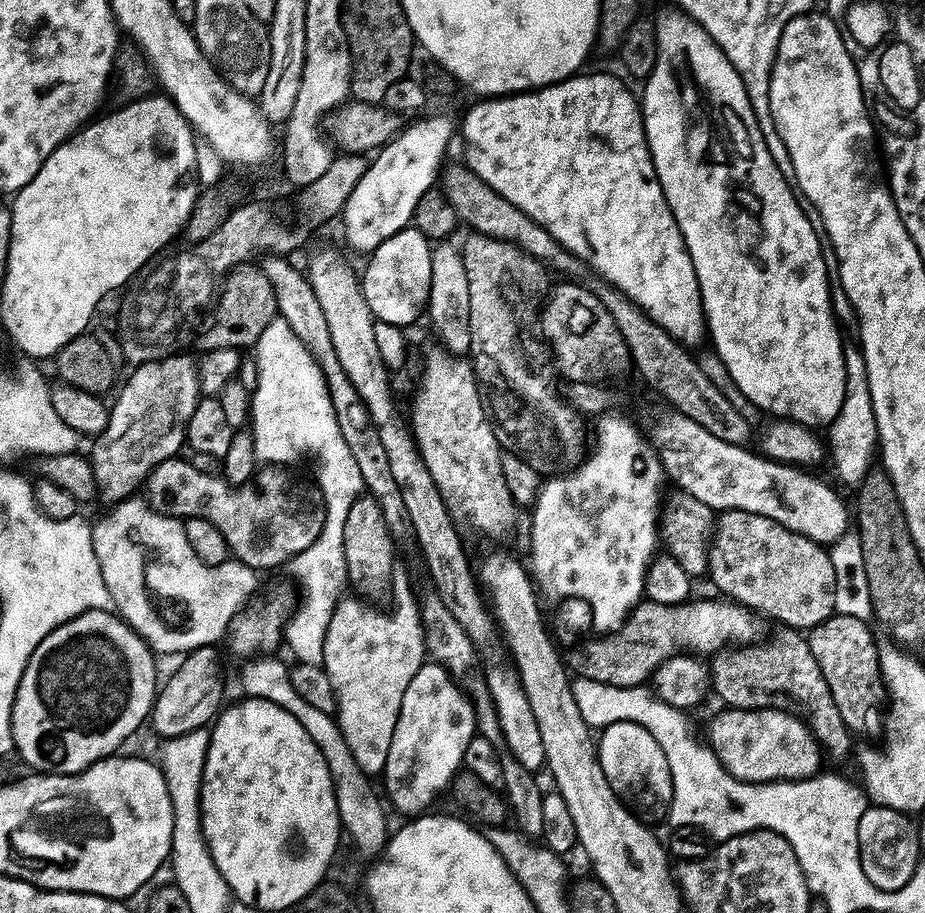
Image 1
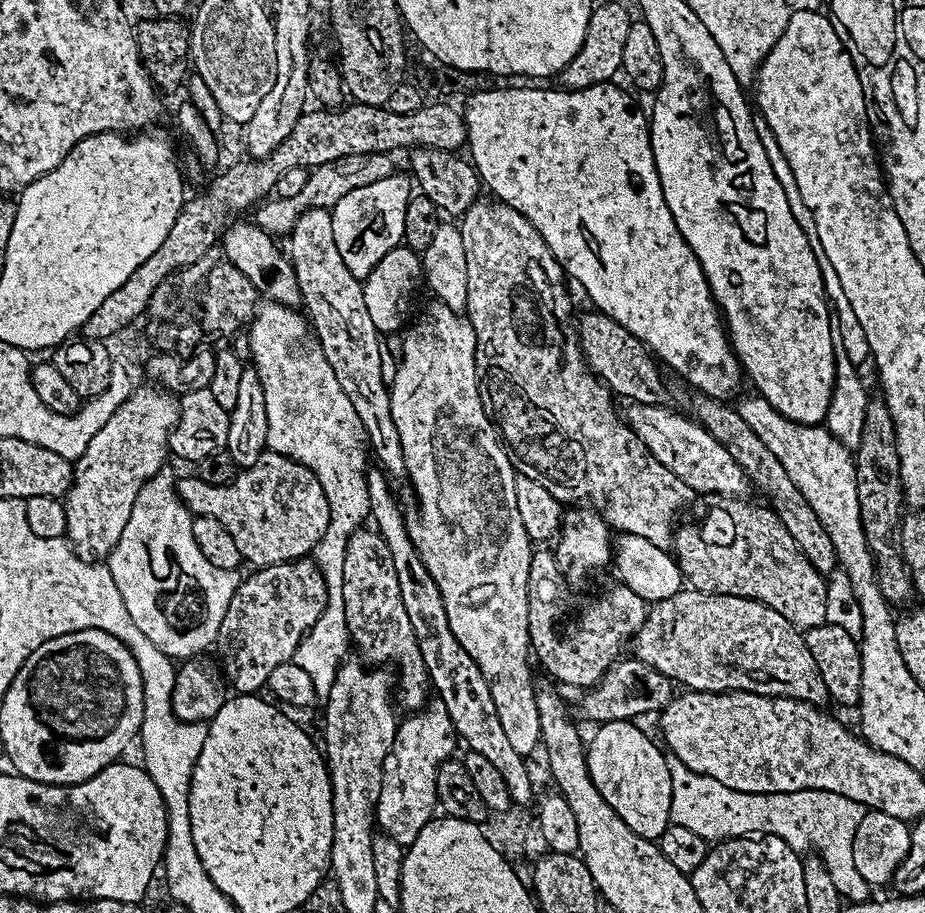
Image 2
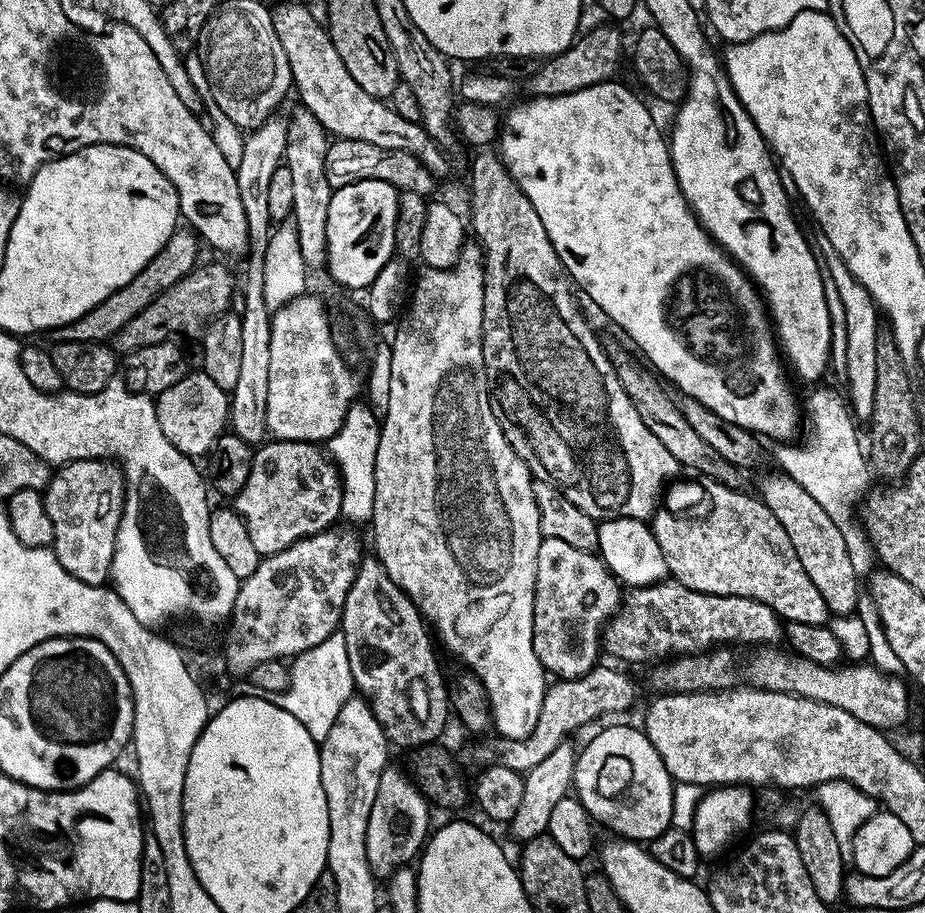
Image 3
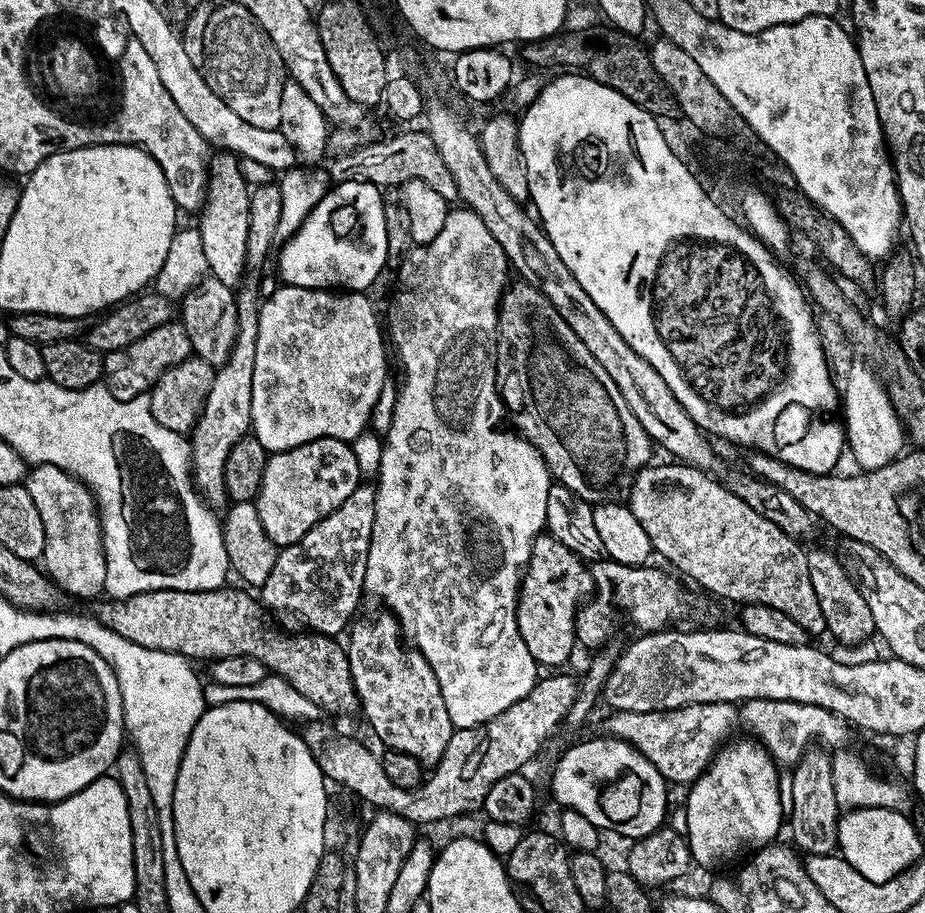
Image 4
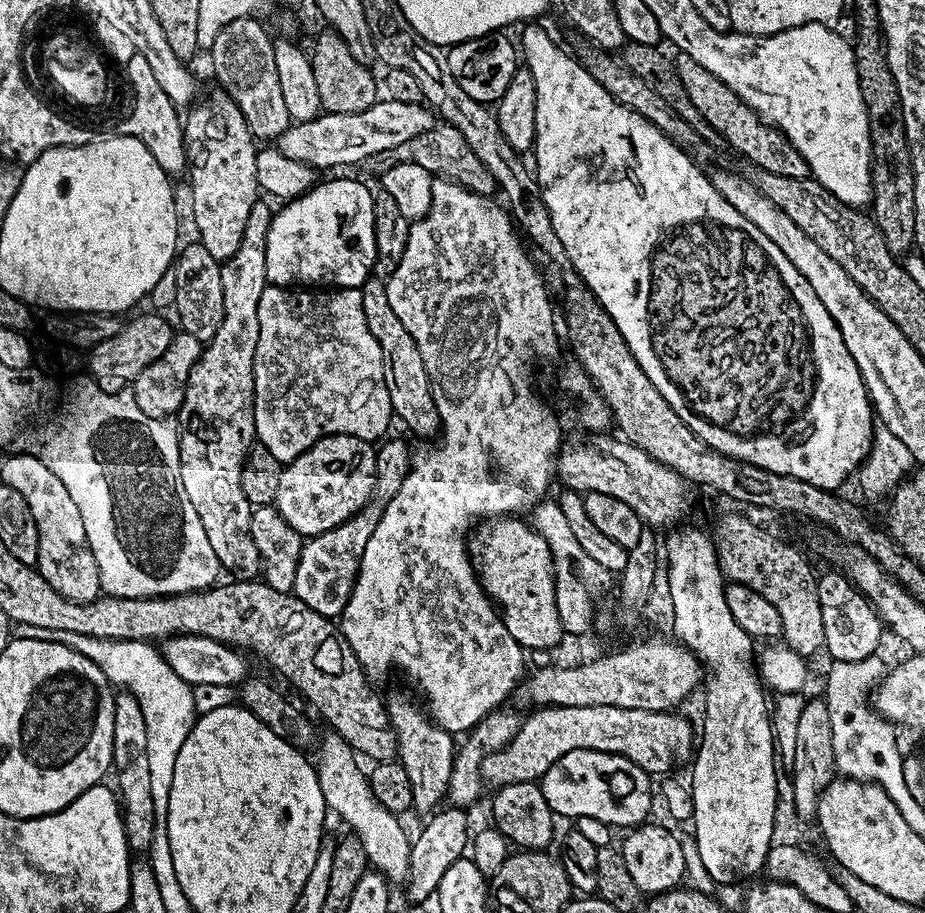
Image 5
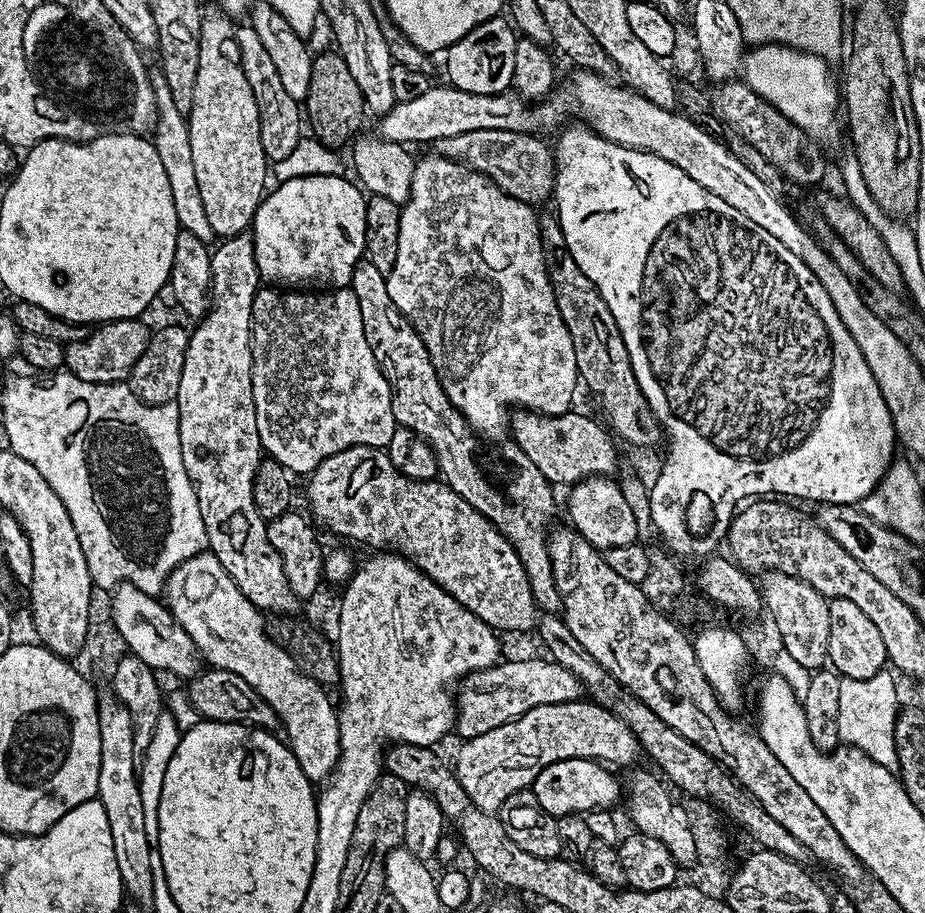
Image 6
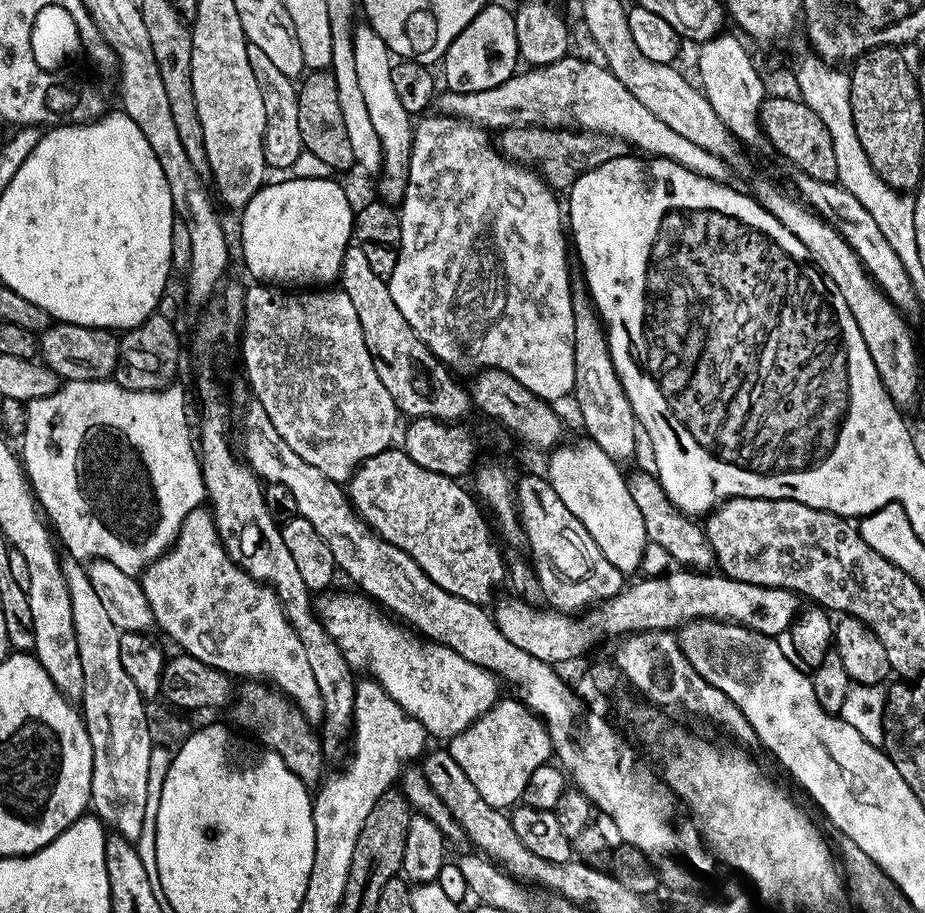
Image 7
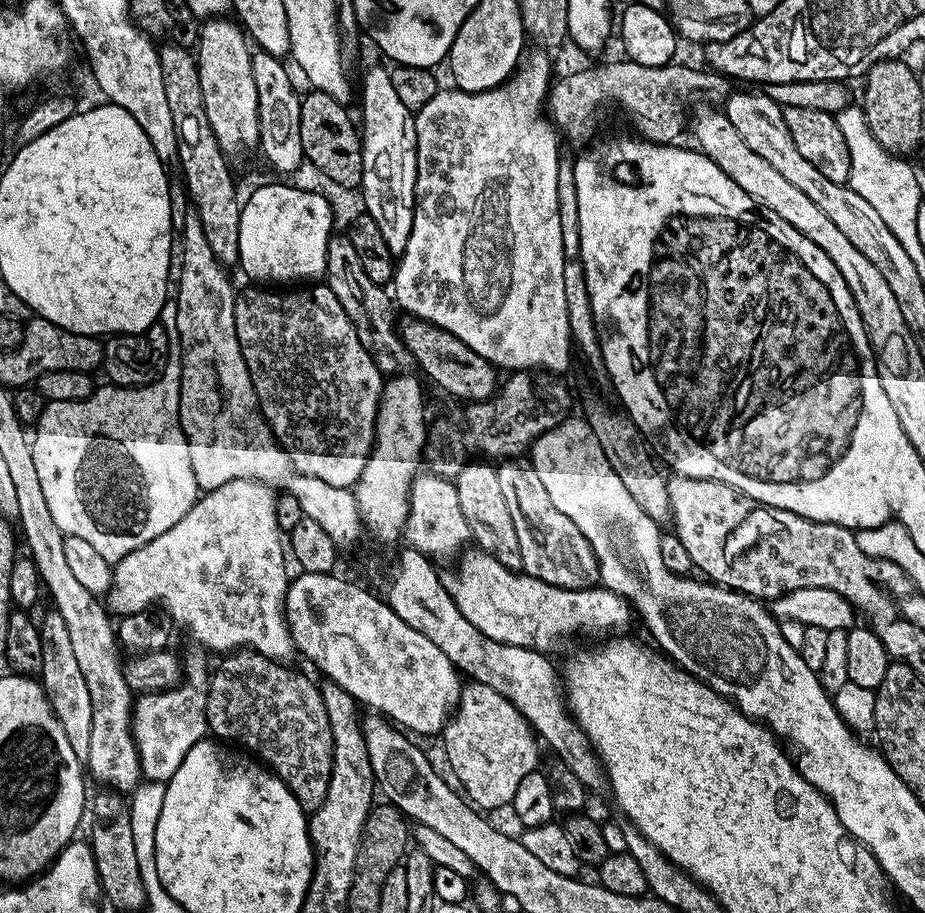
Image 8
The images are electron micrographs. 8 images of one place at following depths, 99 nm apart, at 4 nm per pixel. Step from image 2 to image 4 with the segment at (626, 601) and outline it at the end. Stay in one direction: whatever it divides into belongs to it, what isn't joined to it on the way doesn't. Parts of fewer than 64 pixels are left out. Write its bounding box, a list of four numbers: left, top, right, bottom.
[516,534,593,669]

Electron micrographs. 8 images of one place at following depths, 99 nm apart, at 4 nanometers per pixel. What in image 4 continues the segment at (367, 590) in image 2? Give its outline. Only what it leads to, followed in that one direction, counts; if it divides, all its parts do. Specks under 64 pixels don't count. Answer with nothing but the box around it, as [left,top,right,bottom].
[346,610,454,766]

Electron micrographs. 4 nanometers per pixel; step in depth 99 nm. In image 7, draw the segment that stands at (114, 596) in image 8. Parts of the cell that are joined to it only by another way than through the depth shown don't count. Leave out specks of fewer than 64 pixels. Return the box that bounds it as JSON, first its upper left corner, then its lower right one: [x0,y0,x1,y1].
[142,507,323,721]

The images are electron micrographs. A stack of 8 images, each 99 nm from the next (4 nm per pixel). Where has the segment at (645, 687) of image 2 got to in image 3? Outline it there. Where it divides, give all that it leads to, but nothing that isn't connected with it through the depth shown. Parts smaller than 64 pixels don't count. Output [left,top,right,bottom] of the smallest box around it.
[476,665,636,773]

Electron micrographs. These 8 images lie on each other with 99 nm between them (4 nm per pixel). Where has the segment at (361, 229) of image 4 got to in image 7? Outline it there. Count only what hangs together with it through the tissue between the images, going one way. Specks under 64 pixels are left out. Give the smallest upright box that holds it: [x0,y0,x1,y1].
[240,179,354,286]

